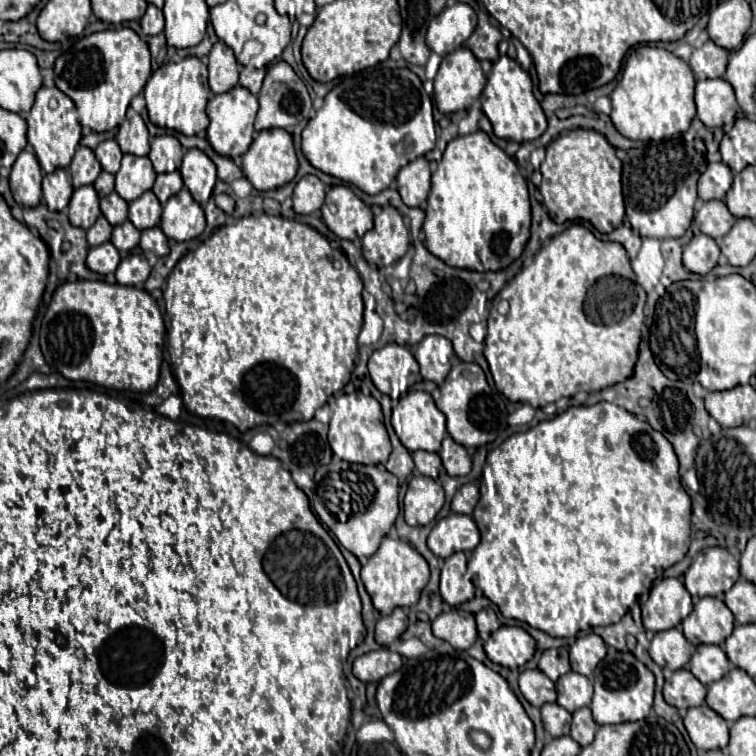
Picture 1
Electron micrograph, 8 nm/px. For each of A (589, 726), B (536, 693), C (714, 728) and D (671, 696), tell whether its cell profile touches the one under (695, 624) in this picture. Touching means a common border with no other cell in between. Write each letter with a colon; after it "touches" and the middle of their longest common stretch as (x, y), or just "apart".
A: apart
B: apart
C: apart
D: apart

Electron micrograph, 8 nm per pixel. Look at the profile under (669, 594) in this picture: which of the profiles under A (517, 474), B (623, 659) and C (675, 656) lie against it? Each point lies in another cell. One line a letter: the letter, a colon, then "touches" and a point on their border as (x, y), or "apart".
A: touches (650, 590)
B: apart
C: touches (667, 629)

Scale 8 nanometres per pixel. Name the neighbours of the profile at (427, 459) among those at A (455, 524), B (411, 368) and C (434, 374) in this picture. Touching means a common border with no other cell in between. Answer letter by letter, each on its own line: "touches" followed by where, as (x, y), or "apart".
A: apart
B: apart
C: apart

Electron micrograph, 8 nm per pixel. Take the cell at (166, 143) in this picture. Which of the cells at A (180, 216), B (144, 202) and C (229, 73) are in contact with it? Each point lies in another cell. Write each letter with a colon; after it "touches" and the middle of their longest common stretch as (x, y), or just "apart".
A: apart
B: apart
C: apart

